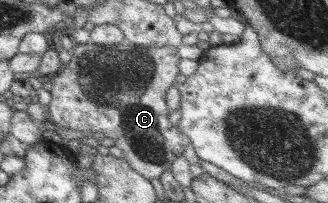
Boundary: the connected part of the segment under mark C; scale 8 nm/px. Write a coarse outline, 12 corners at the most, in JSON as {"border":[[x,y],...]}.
{"border":[[74,44],[46,107],[160,178],[190,140],[168,119],[173,46]]}

